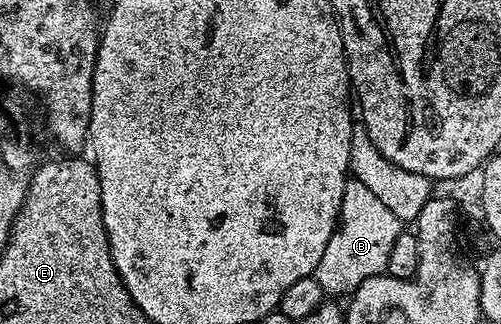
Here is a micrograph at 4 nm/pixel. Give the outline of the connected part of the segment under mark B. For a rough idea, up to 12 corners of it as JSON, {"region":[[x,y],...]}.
{"region":[[349,178],[314,273],[329,297],[385,275],[402,222]]}

